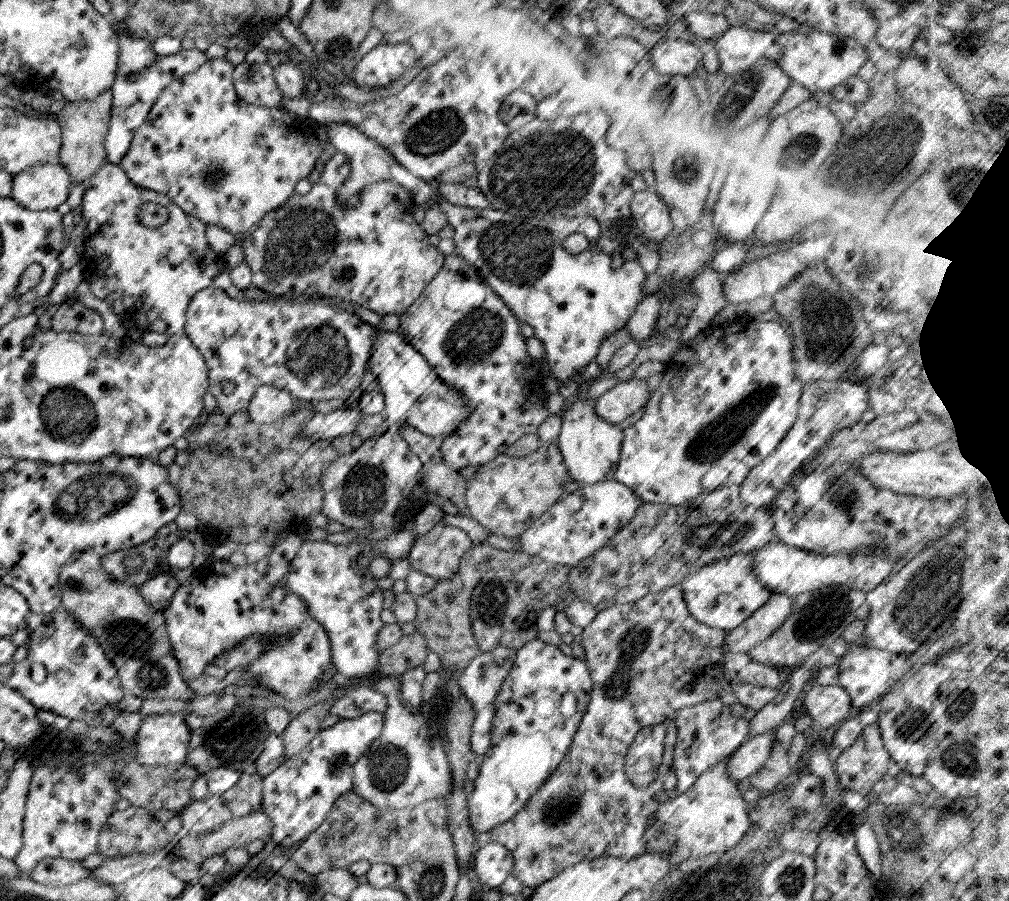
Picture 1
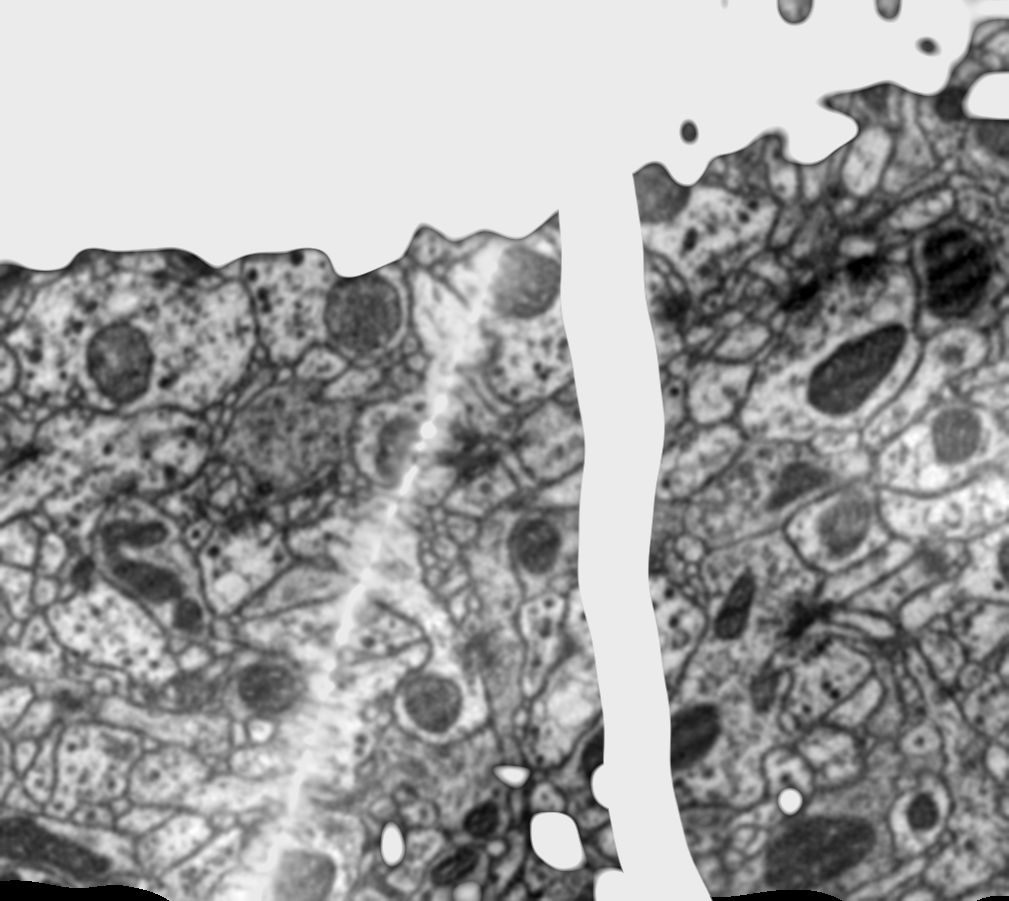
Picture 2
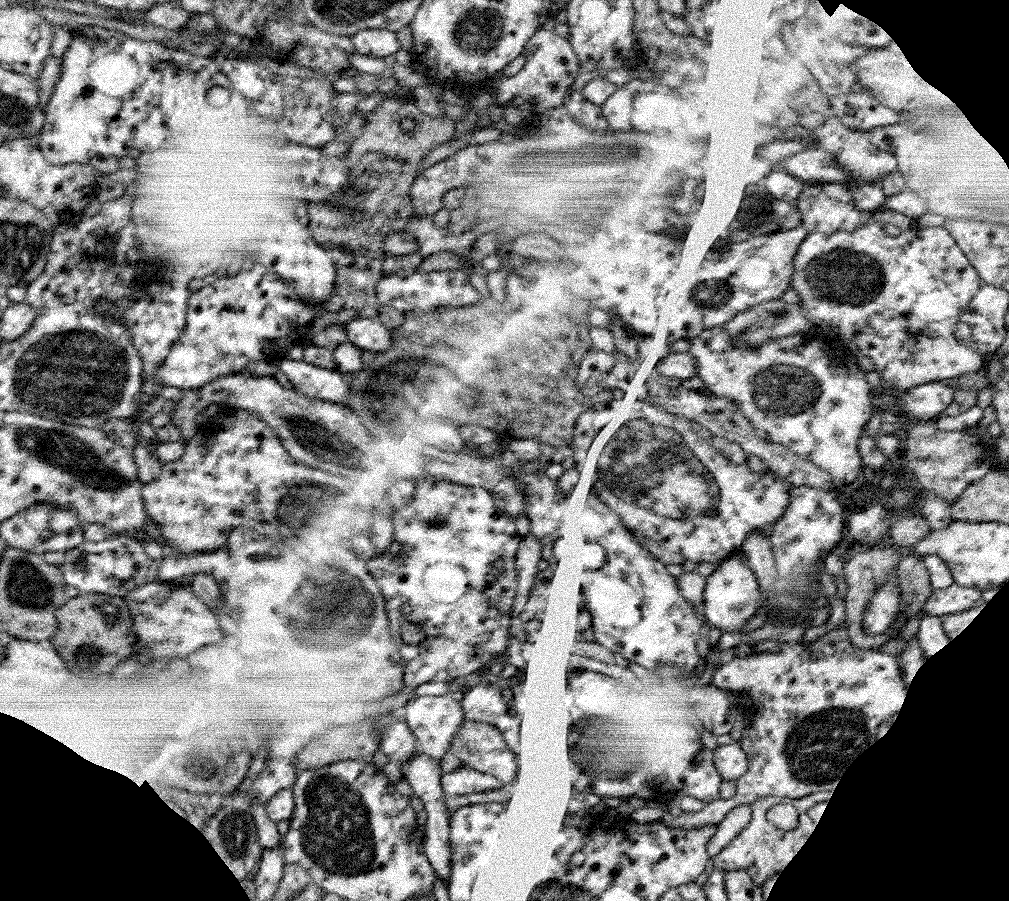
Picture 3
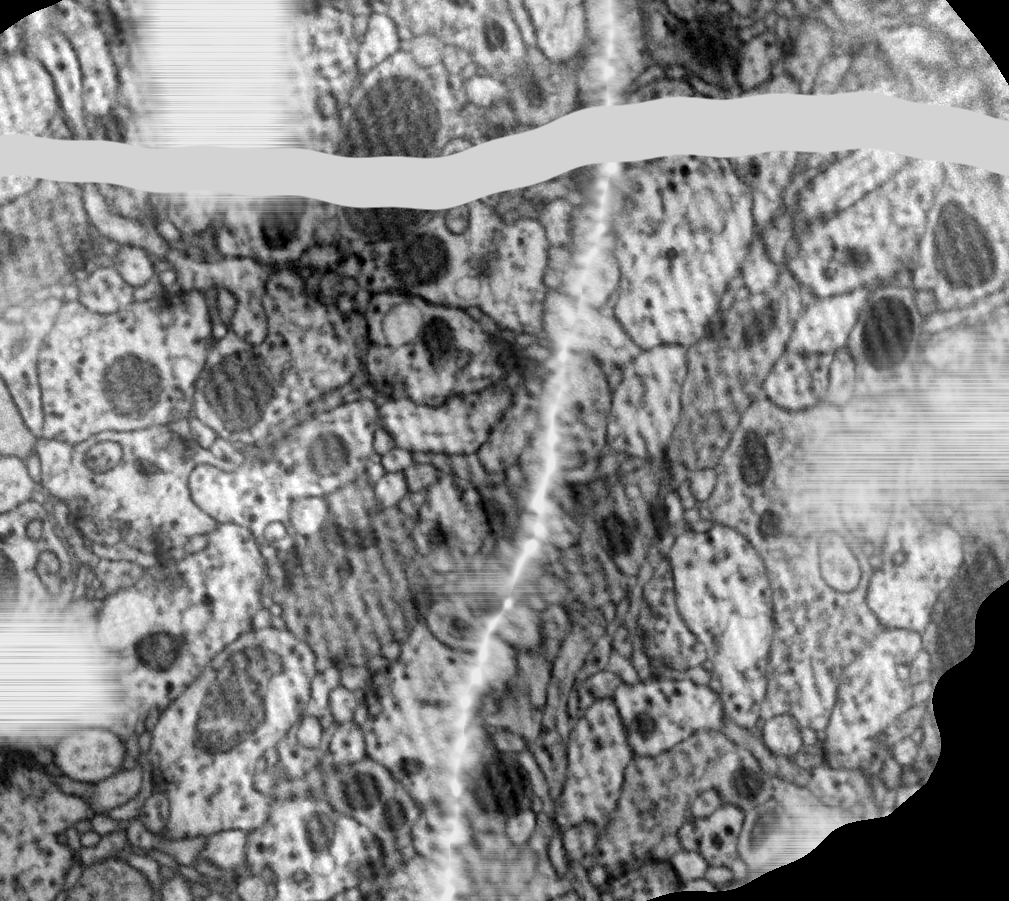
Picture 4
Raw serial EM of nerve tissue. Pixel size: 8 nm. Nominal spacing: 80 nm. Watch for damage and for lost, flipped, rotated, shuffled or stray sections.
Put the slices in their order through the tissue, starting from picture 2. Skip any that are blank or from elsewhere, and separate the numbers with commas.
2, 1, 4, 3

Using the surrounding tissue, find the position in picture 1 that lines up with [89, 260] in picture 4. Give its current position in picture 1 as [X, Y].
[260, 47]

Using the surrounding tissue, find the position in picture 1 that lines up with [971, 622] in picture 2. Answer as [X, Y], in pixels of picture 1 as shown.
[863, 674]

